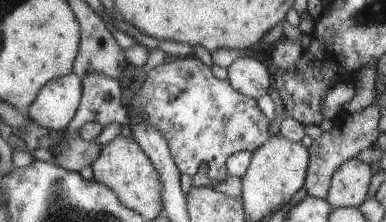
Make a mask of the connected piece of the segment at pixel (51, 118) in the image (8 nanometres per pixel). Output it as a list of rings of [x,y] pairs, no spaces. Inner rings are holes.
[[[70,72],[44,84],[24,112],[39,127],[63,132],[80,106],[80,98],[81,79]]]

